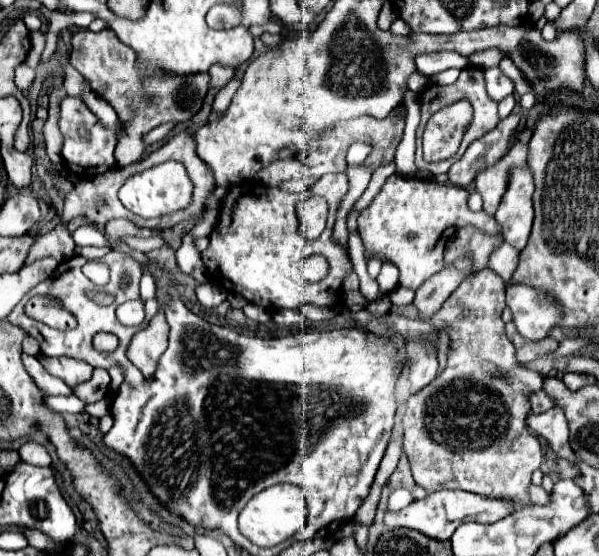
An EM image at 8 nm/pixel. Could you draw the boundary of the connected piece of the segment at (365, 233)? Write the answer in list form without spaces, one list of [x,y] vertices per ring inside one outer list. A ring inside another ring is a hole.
[[[399,174],[389,176],[381,192],[373,198],[369,208],[359,216],[359,234],[365,246],[365,258],[377,258],[381,262],[391,262],[399,268],[399,286],[417,290],[429,276],[427,260],[429,252],[439,240],[453,236],[457,228],[473,224],[488,234],[501,233],[501,227],[485,212],[473,212],[467,206],[469,192],[453,184],[437,184],[435,180],[421,178],[401,178]],[[413,234],[413,240],[407,236]]]

